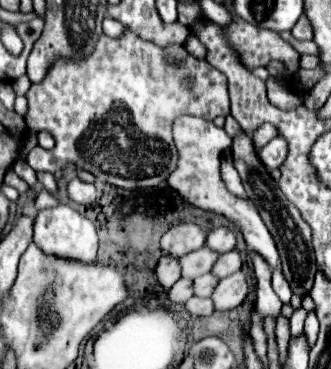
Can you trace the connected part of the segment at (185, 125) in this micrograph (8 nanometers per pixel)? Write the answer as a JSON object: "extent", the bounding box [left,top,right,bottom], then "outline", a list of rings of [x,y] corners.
{"extent":[166,116,280,268],"outline":[[[196,116],[176,118],[172,132],[174,132],[174,144],[178,148],[178,166],[168,176],[166,184],[190,206],[222,214],[226,220],[238,224],[246,244],[248,244],[248,254],[252,254],[252,250],[254,250],[254,252],[262,254],[272,268],[276,268],[280,262],[280,256],[278,256],[276,244],[274,244],[266,224],[262,222],[260,214],[248,200],[242,200],[242,198],[236,198],[234,194],[230,194],[226,184],[220,178],[220,158],[222,158],[220,154],[232,144],[232,138],[224,132],[224,128],[218,128],[218,126],[214,126],[214,122],[196,118]]]}

